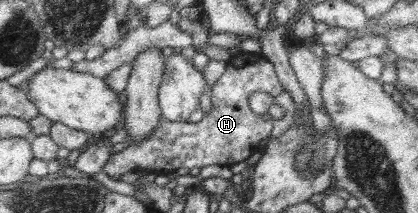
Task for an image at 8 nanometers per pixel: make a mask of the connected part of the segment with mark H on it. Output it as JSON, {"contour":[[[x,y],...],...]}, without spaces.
{"contour":[[[239,49],[232,53],[222,76],[212,85],[212,108],[198,123],[160,120],[149,138],[138,145],[130,145],[120,153],[114,153],[103,167],[104,173],[115,179],[127,171],[142,170],[155,175],[173,173],[180,167],[206,167],[207,165],[232,166],[260,152],[272,130],[270,119],[256,114],[248,106],[248,97],[263,91],[276,97],[283,90],[275,67],[263,54],[253,54]]]}

